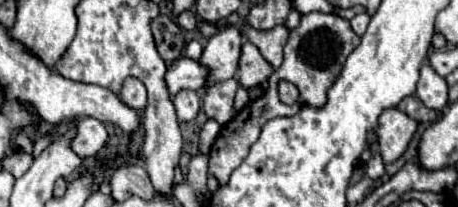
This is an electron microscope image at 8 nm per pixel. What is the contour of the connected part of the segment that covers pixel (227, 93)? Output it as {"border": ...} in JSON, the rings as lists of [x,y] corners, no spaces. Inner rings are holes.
{"border":[[[230,78],[230,80],[214,82],[214,84],[208,84],[208,86],[200,88],[200,90],[196,90],[206,116],[216,120],[222,126],[226,122],[230,122],[236,116],[234,94],[236,94],[238,86],[240,84],[234,78]]]}

